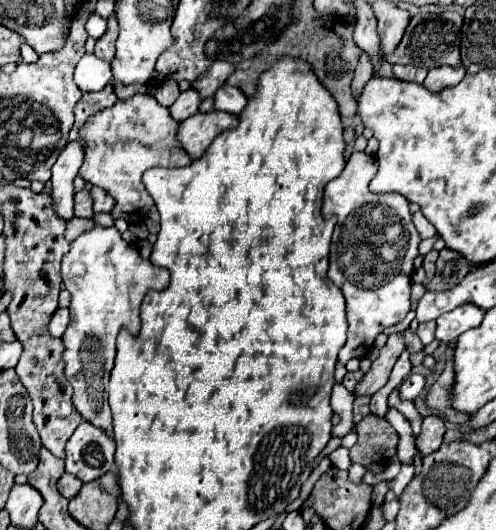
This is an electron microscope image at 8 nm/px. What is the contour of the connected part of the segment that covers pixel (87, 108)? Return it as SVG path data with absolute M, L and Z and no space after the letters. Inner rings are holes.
M107 84L101 92L83 94L81 100L79 100L77 106L75 106L75 124L73 124L69 133L69 141L77 139L77 130L87 122L87 118L91 118L91 116L93 116L95 112L99 112L99 110L105 110L105 108L111 106L115 100L117 100L117 96L115 96L111 84Z

